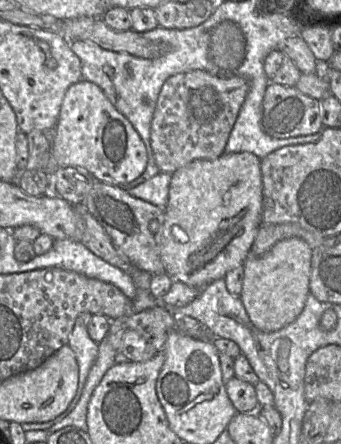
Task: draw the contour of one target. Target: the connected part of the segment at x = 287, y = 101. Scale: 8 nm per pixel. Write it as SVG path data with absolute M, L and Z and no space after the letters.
M269 82L262 102L261 127L264 133L277 139L315 134L323 128L320 100L303 94L295 86Z

